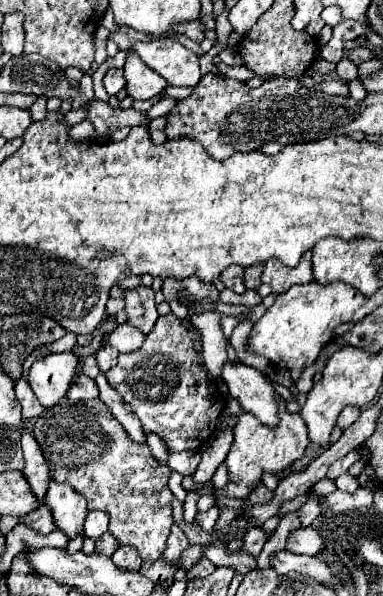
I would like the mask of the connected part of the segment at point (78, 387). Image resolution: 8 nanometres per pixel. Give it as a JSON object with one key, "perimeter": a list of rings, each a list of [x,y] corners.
{"perimeter":[[[78,375],[68,391],[68,399],[70,403],[78,403],[78,401],[88,401],[88,399],[96,399],[98,397],[98,385],[94,379],[86,377],[86,375]]]}

